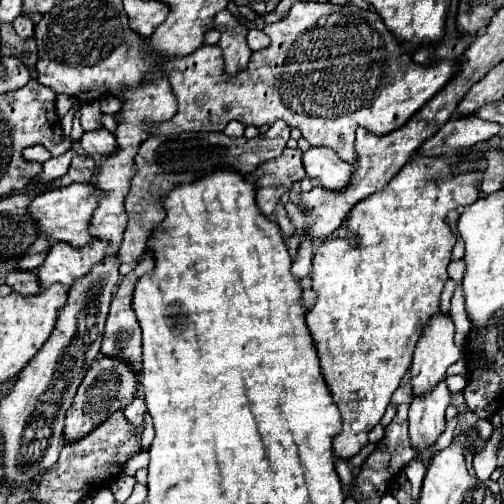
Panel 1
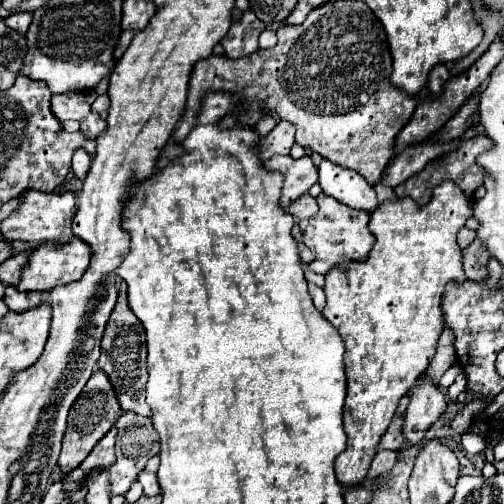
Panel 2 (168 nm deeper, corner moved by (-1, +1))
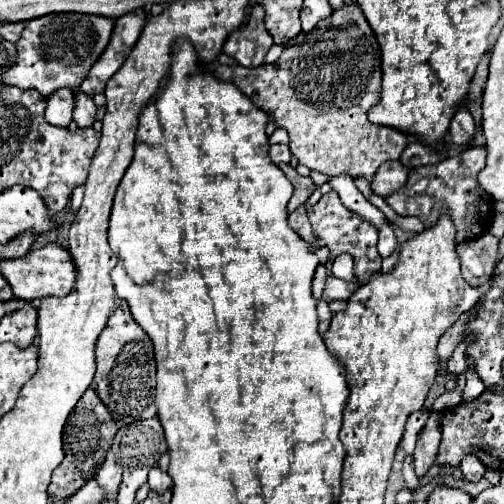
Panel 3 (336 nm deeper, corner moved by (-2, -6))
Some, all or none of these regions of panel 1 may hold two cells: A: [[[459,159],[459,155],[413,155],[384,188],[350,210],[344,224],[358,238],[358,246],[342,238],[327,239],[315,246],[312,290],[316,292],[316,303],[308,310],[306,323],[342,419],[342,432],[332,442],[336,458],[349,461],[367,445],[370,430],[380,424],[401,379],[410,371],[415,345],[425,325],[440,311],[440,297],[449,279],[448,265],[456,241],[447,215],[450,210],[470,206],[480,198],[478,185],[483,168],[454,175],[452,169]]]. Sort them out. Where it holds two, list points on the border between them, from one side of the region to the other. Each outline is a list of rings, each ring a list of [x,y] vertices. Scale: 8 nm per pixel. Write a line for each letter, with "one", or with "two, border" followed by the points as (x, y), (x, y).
A: one

